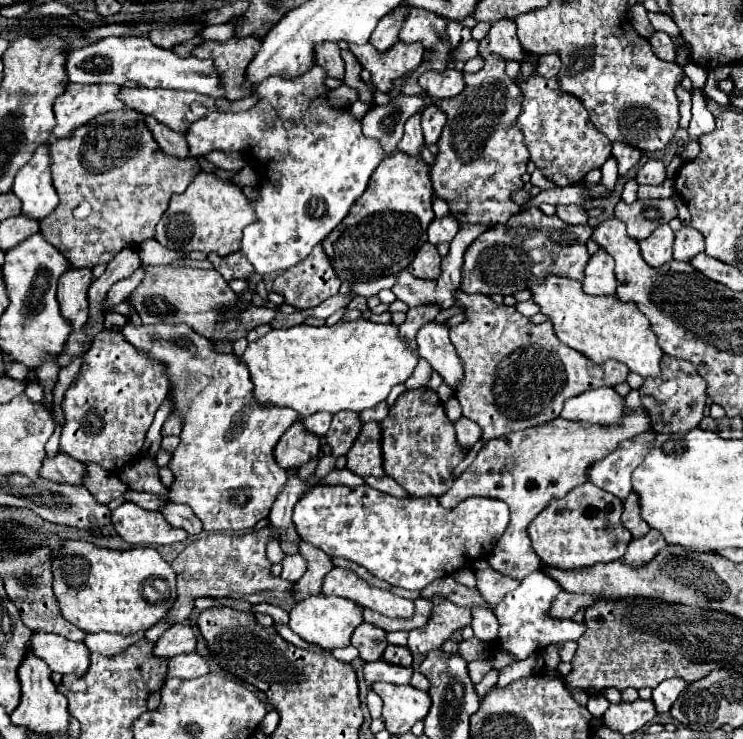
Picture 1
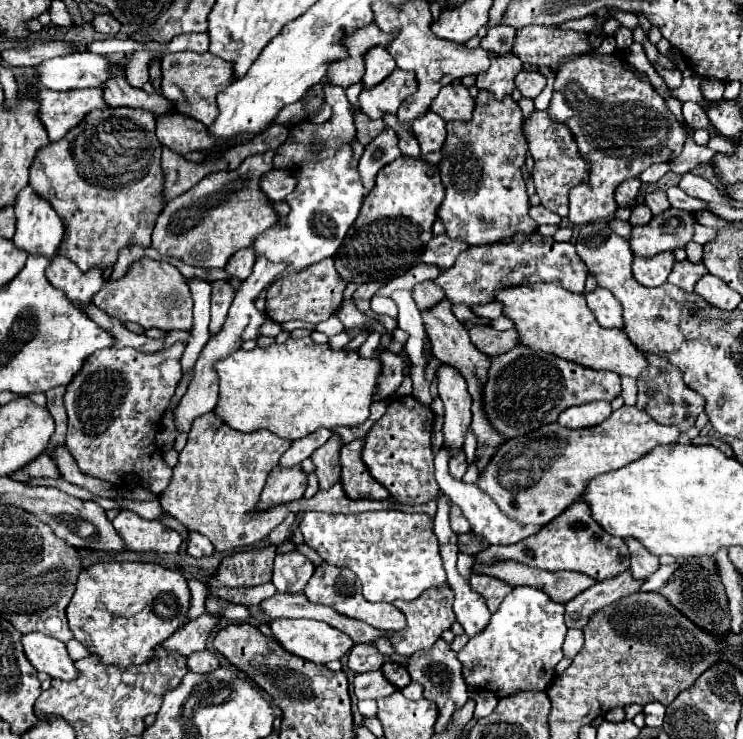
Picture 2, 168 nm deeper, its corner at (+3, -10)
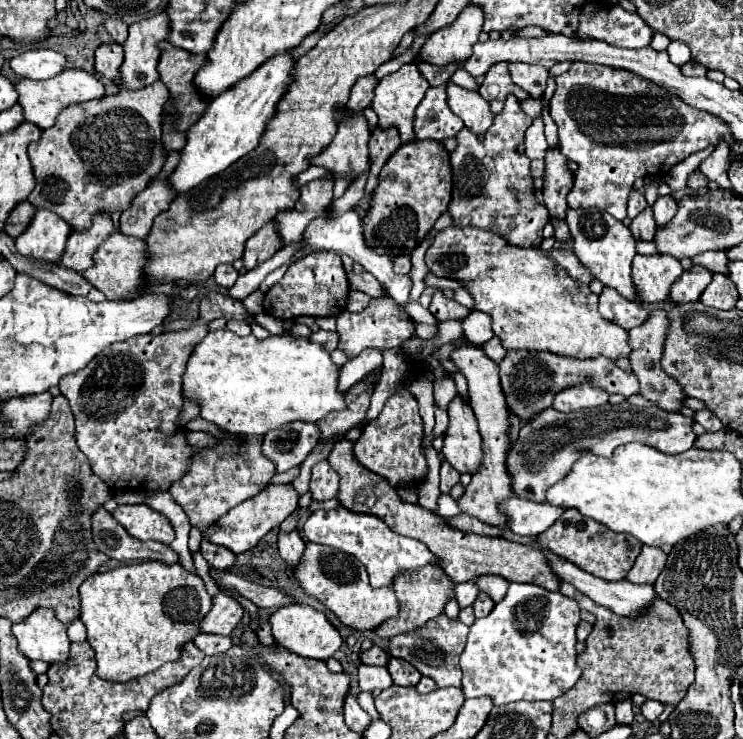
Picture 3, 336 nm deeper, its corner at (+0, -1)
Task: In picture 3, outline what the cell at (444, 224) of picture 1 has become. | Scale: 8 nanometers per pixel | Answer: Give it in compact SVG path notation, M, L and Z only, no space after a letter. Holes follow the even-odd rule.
M450 226L436 232L434 242L426 250L426 266L436 276L458 278L466 284L468 292L474 296L476 310L492 316L492 330L502 340L506 350L548 350L570 358L604 356L610 360L630 356L628 332L600 316L598 296L592 294L588 286L572 280L564 270L556 268L534 248L524 250L522 246L508 246L508 242L504 242L498 234L484 232L480 228Z

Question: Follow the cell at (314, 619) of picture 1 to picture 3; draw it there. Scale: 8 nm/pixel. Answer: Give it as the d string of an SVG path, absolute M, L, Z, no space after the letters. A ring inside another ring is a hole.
M294 604L294 606L284 606L280 610L276 610L270 616L270 624L272 624L272 636L274 640L284 646L286 650L292 650L298 656L304 658L316 658L316 660L328 660L330 656L334 656L334 652L342 646L342 636L340 632L328 622L328 618L324 616L324 612L314 610L312 606L304 606L304 604Z

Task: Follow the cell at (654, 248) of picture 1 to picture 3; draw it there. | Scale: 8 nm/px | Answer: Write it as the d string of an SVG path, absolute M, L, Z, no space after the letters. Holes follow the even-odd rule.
M636 254L632 264L632 280L638 290L638 300L660 302L670 294L672 282L684 272L680 262L672 256L644 256Z

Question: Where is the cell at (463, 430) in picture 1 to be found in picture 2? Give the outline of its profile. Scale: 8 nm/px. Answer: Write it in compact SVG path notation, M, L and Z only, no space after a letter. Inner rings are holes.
M461 451L455 457L451 457L451 461L449 461L449 475L453 479L461 479L465 475L465 471L467 471L467 463L465 463L465 453Z

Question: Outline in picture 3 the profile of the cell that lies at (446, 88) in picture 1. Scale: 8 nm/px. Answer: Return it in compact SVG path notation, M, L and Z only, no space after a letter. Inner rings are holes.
M448 82L446 90L448 90L450 110L458 118L462 118L464 126L472 128L474 134L484 134L494 120L494 114L490 112L488 102L484 102L484 98L480 98L478 92L466 90L454 82Z

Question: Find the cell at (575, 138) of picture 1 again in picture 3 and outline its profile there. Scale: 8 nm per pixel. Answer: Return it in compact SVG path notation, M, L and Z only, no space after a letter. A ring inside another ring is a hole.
M560 146L546 150L544 164L546 164L546 168L544 168L542 192L544 192L546 208L548 208L550 216L564 218L566 210L568 210L566 196L572 188L574 174L568 168L568 158L564 158L564 154L560 154Z

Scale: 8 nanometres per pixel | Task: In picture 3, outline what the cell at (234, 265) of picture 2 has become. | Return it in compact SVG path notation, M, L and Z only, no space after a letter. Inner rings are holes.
M270 222L264 228L260 228L252 238L248 238L246 248L244 248L244 256L242 256L244 266L248 270L256 268L258 264L272 258L272 254L278 250L280 250L280 238L276 234L274 222Z

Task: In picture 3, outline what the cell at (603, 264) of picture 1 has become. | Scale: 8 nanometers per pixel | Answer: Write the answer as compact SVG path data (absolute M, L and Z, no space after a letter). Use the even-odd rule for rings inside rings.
M604 288L602 294L600 294L600 314L606 320L622 326L624 330L640 326L648 318L646 310L642 310L640 306L628 302L626 298L622 298L612 288Z

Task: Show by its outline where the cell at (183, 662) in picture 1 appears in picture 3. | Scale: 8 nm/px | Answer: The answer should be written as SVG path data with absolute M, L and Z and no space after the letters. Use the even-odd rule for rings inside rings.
M198 634L194 638L194 644L198 650L202 650L206 656L214 656L214 654L224 654L230 646L232 640L228 636L216 636L216 634Z

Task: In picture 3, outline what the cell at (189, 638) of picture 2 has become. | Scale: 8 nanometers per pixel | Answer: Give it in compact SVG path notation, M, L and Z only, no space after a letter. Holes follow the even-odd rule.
M220 592L212 600L212 608L204 616L204 622L200 622L200 632L228 636L236 628L236 624L240 622L242 612L244 610L242 610L242 606L238 602L234 602L230 596Z

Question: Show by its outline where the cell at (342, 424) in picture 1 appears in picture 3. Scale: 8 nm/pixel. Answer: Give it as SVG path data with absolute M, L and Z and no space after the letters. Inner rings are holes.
M320 460L312 468L312 480L310 480L310 492L314 500L330 500L338 494L338 482L340 476L328 466L328 460Z

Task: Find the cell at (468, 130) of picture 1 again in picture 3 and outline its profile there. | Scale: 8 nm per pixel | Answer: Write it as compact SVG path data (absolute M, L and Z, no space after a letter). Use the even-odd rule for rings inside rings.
M510 94L504 102L504 110L494 116L492 126L484 136L470 134L468 128L462 128L456 134L458 146L450 154L454 188L448 204L448 214L452 216L454 226L482 228L506 238L514 246L528 248L542 242L542 228L550 220L548 210L534 198L528 156L518 152L530 124L532 118L524 114L518 98Z

